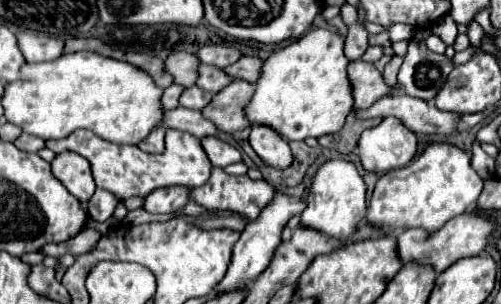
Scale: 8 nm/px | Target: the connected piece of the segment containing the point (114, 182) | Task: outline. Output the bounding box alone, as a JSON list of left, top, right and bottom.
[47,128,211,200]

